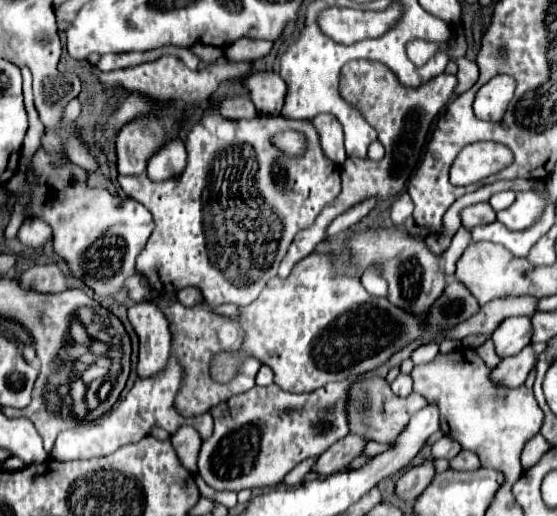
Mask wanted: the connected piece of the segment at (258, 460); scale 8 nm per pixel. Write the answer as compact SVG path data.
M350 379L328 383L312 393L286 393L274 383L250 391L210 409L214 433L202 443L198 473L214 489L242 491L272 487L282 481L302 459L322 455L348 433L346 401Z

